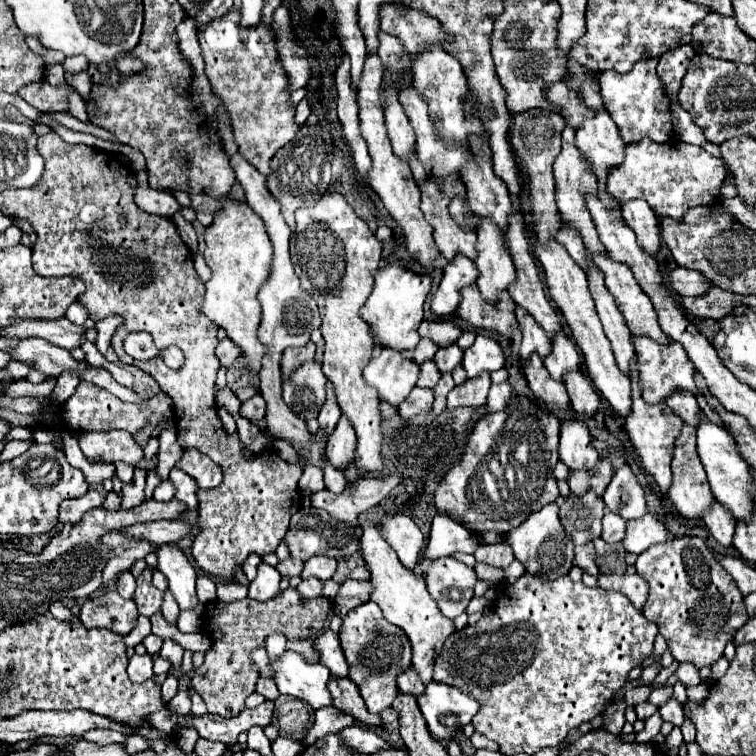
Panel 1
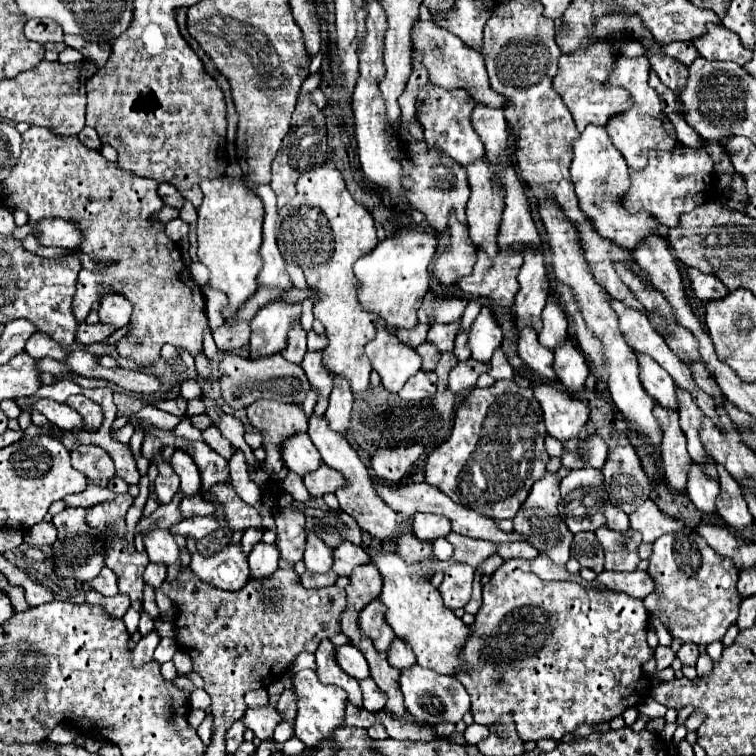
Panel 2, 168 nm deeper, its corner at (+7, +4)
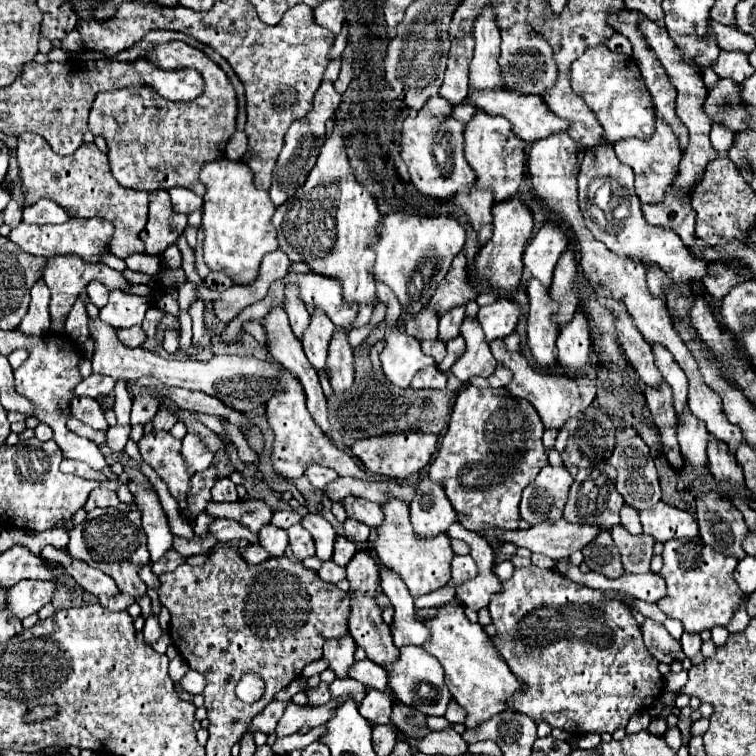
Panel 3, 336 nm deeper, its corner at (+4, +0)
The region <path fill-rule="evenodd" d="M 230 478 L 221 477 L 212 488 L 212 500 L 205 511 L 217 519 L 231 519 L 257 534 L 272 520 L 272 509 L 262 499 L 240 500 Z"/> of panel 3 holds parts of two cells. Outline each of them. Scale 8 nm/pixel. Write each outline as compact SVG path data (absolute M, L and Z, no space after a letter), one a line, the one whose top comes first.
M221 477L221 479L218 479L212 488L212 500L217 503L238 502L240 499L236 492L236 487L237 485L230 481L230 478Z
M262 499L238 500L233 503L217 503L211 500L205 511L217 519L231 519L248 527L257 534L264 525L272 520L272 509Z

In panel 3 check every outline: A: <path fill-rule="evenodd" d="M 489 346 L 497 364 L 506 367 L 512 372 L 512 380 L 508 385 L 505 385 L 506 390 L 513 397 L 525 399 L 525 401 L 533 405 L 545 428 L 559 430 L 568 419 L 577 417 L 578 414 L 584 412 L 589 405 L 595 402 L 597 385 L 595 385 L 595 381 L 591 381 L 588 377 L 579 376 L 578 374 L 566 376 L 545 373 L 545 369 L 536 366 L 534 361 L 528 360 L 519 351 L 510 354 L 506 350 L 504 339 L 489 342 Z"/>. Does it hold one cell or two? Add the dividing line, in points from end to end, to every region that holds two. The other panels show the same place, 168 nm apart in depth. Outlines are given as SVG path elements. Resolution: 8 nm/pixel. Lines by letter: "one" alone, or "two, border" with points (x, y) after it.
A: one

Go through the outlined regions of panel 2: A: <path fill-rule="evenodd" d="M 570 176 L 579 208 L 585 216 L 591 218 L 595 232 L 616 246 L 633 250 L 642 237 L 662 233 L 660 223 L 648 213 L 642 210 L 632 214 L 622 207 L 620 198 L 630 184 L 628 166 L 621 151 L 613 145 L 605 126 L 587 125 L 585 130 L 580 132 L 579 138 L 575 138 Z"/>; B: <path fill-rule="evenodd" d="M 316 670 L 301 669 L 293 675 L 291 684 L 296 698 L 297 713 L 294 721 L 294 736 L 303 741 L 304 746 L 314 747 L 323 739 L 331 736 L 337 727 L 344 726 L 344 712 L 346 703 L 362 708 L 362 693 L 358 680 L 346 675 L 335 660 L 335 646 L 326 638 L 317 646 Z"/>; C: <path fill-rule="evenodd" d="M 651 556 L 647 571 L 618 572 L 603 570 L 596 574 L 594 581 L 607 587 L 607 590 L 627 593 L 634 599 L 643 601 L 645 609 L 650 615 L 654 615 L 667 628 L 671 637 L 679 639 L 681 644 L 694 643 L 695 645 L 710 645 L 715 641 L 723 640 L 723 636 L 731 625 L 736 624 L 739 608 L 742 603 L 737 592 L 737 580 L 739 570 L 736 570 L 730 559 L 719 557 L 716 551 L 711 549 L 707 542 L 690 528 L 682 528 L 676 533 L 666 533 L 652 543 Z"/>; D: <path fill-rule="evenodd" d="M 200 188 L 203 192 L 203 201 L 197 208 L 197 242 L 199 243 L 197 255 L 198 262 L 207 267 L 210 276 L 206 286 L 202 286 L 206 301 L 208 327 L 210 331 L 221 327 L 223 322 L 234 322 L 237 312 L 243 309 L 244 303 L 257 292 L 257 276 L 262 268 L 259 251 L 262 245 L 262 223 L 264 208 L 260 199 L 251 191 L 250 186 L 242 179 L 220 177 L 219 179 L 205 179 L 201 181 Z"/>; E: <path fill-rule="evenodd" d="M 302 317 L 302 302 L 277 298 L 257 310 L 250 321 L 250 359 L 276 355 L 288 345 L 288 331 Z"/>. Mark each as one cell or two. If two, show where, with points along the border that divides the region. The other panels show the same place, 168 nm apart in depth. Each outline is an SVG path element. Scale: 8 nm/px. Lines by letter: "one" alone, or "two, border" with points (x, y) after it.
A: one
B: two, border (316, 670), (315, 672), (320, 682), (338, 686), (344, 692), (345, 698), (348, 701)
C: two, border (647, 571), (654, 587), (641, 599)
D: two, border (206, 286), (220, 290), (225, 296), (226, 303), (220, 310), (224, 321)
E: one

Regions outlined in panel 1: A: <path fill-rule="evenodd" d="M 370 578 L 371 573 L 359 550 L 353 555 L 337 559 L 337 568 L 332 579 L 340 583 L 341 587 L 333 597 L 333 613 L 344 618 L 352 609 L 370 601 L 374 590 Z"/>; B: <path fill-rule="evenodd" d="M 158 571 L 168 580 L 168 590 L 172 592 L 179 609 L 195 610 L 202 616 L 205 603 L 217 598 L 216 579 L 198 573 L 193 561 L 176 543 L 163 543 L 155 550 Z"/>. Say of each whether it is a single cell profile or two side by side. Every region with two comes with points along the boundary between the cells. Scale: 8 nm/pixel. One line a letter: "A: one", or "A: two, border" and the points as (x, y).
A: two, border (368, 580), (349, 579), (341, 584)
B: two, border (198, 573), (195, 579), (195, 595), (204, 604)

